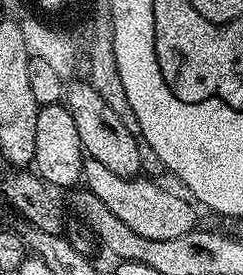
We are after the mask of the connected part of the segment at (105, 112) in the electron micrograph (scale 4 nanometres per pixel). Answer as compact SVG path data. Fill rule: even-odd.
M89 81L74 82L65 87L64 105L69 108L72 120L76 120L76 132L80 132L80 144L86 158L95 158L112 168L112 172L127 176L138 176L143 173L140 164L139 139L136 134L124 126L120 117L112 112L107 101L91 86Z

